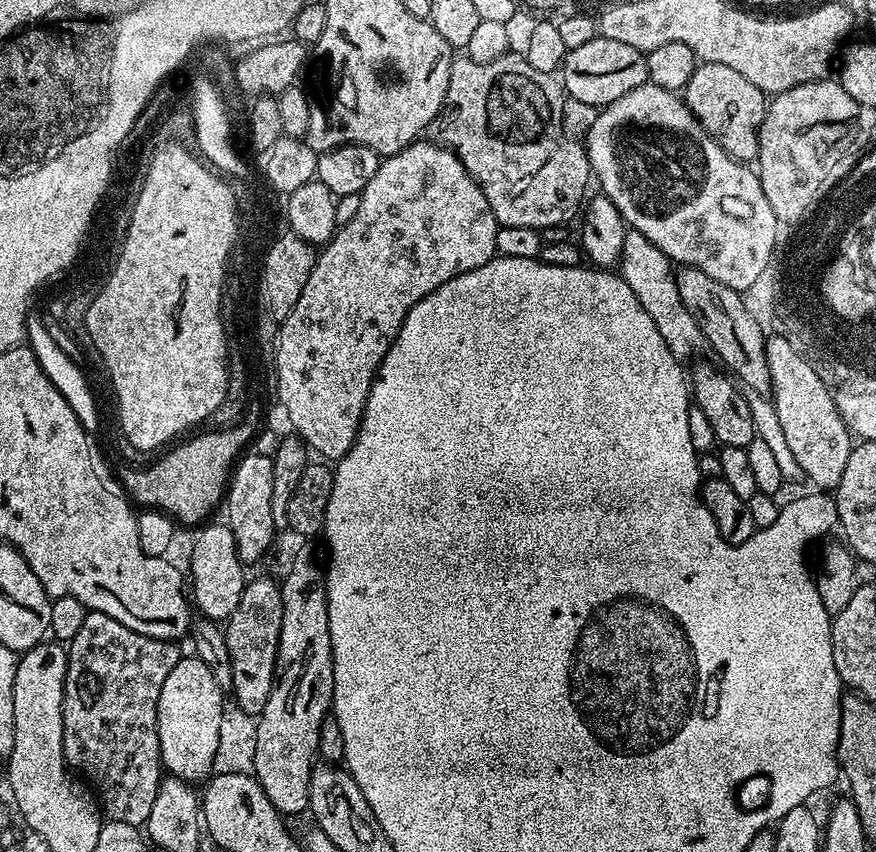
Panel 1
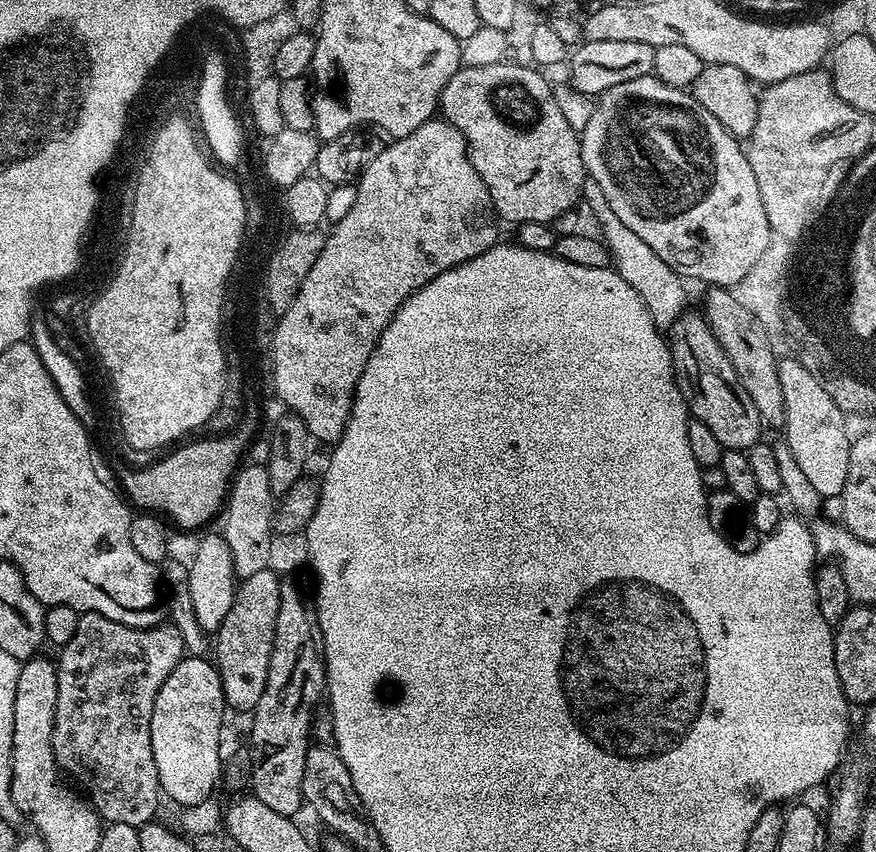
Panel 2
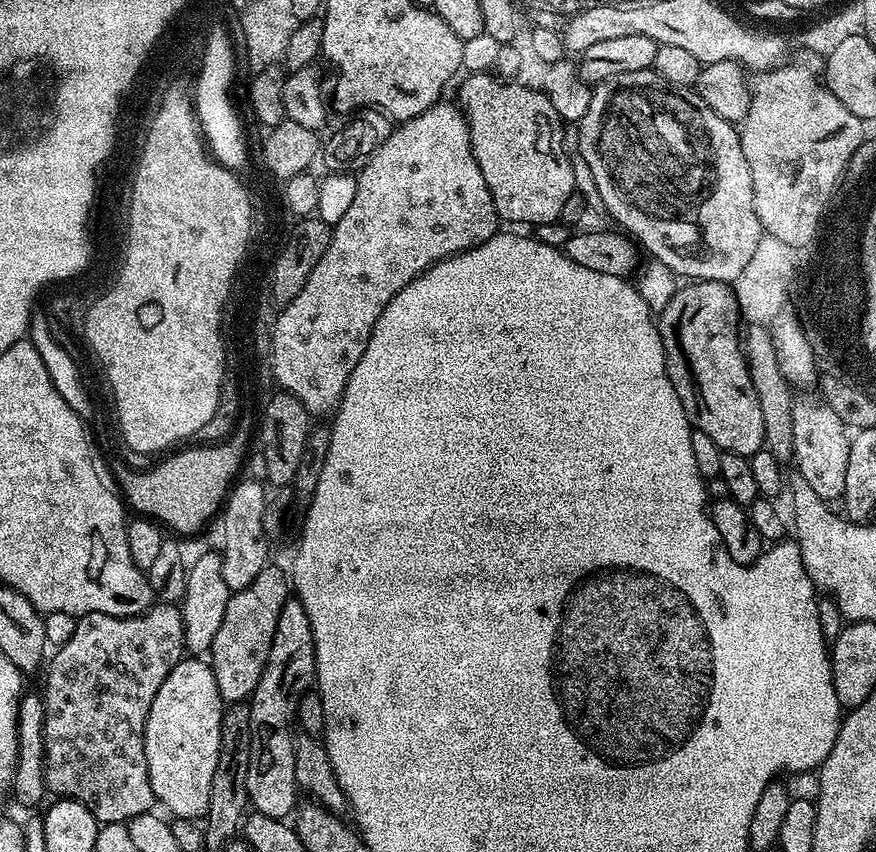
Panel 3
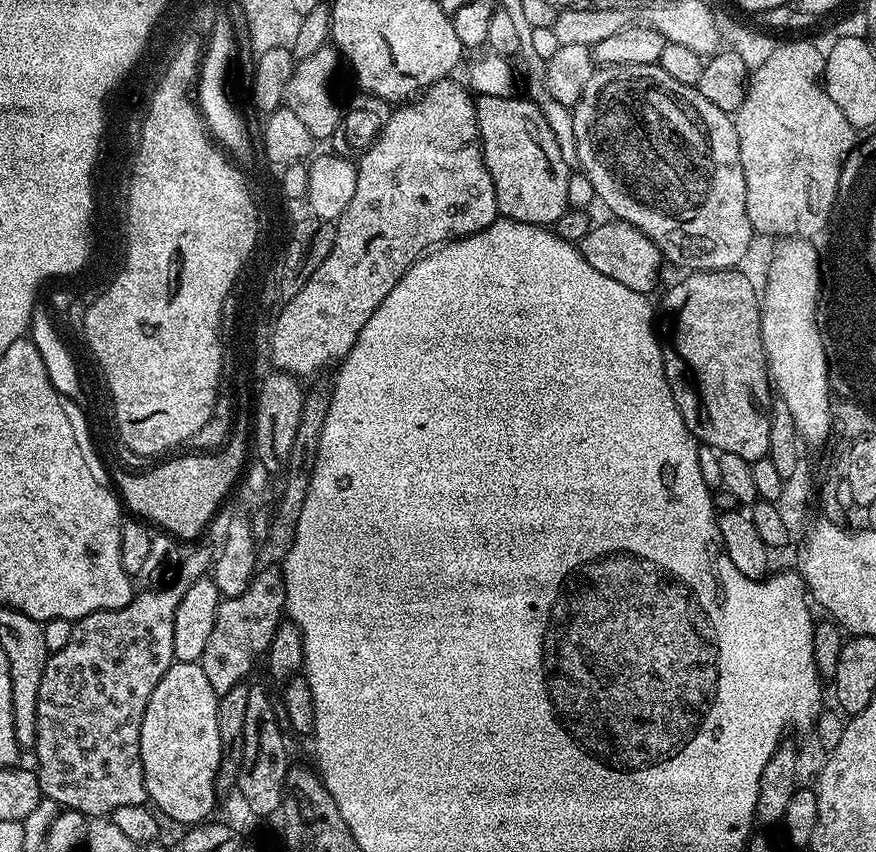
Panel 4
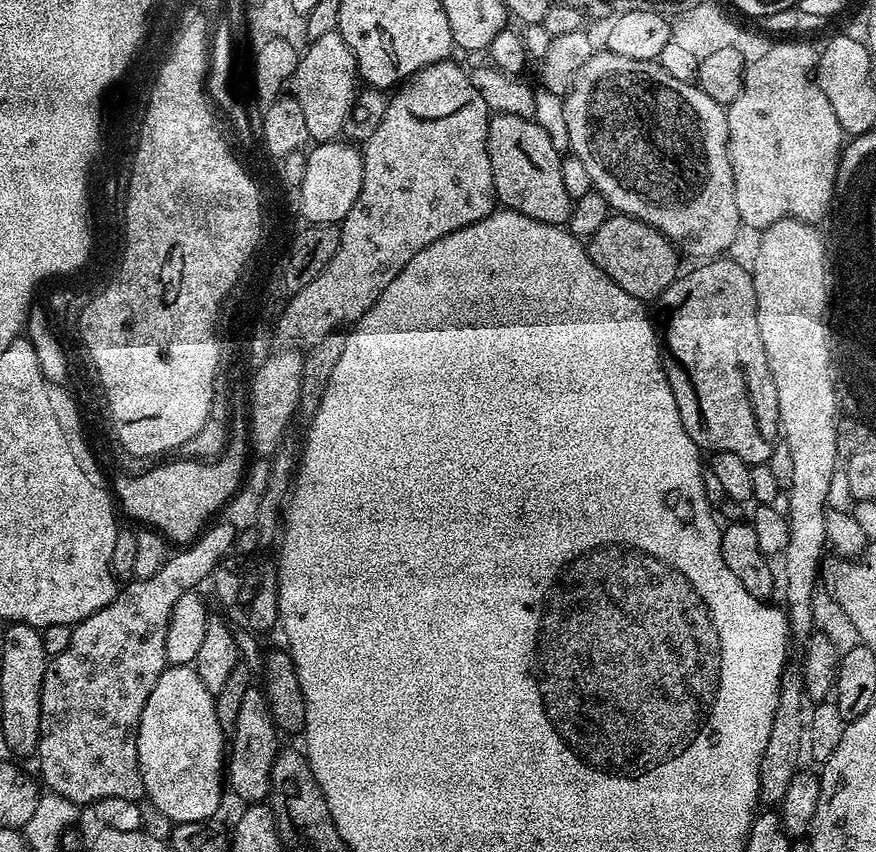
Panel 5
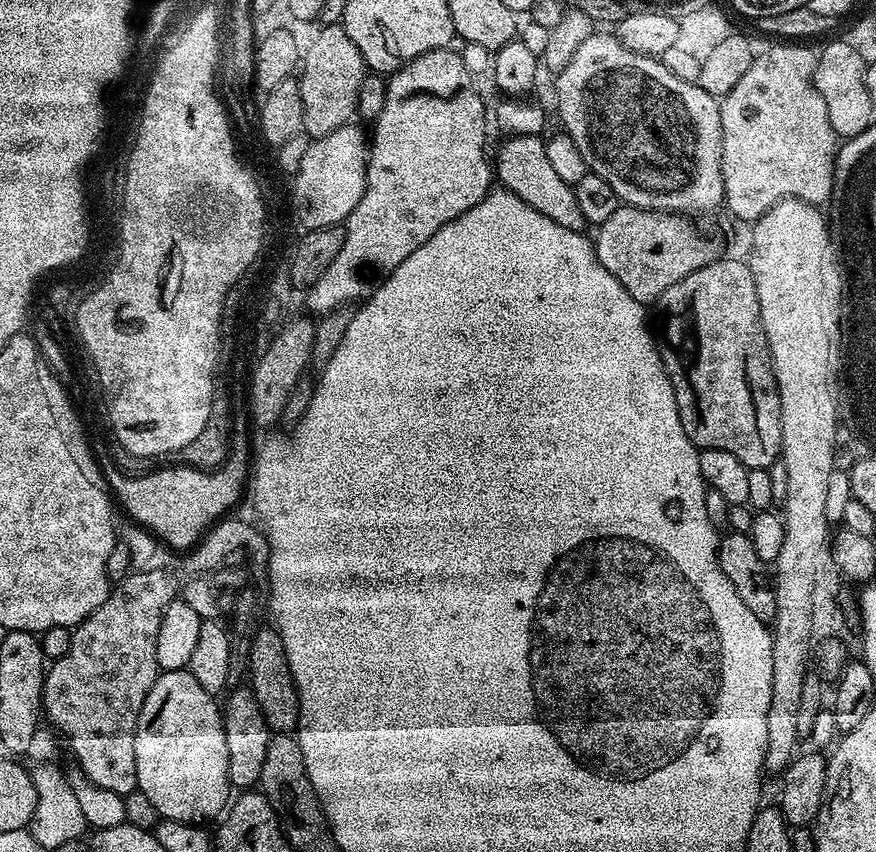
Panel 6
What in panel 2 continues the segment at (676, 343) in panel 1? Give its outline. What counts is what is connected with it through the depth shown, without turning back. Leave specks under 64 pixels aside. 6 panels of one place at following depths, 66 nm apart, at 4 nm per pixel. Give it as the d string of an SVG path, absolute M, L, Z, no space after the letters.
M586 176L583 180L583 190L581 199L584 206L587 206L591 216L600 226L601 239L609 248L609 255L614 261L614 267L620 277L629 282L634 287L642 302L646 302L650 316L654 319L656 328L661 330L671 329L672 324L680 315L683 315L686 304L686 285L675 270L670 268L662 258L656 255L656 252L645 244L642 239L633 231L629 230L622 221L616 217L612 208L602 191L602 186L594 181L592 177Z

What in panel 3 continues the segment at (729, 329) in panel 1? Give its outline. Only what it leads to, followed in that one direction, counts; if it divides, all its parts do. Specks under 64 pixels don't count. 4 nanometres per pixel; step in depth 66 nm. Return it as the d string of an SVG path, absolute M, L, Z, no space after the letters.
M749 323L748 333L742 336L744 361L748 364L750 382L754 382L754 394L758 394L758 406L762 410L762 430L764 431L764 448L781 462L793 459L794 450L794 406L793 387L782 374L778 366L778 354L768 329L763 324Z

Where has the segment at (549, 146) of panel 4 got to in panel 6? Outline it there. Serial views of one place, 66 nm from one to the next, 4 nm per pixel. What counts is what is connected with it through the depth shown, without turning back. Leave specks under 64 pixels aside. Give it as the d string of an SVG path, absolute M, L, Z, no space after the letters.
M512 134L500 148L500 153L494 156L494 172L499 183L509 192L522 198L526 206L534 206L538 214L546 214L558 222L558 226L566 226L566 230L584 232L586 225L582 218L582 210L578 210L578 198L573 185L562 182L554 169L550 167L550 161L546 159L544 140L536 134Z

